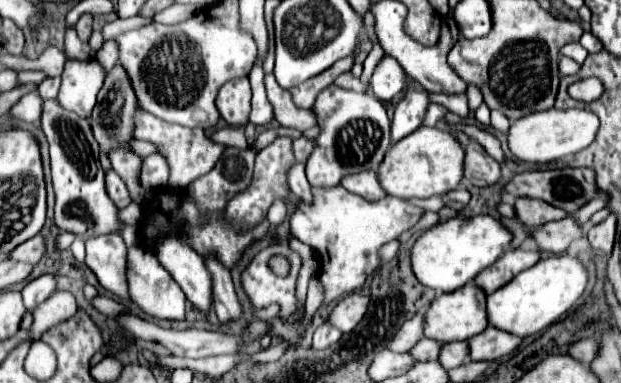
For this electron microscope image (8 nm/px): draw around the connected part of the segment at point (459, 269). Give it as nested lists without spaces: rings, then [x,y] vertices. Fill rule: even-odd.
[[[491,216],[451,218],[423,232],[411,248],[411,268],[421,284],[435,292],[453,292],[489,268],[511,242],[511,232]]]

